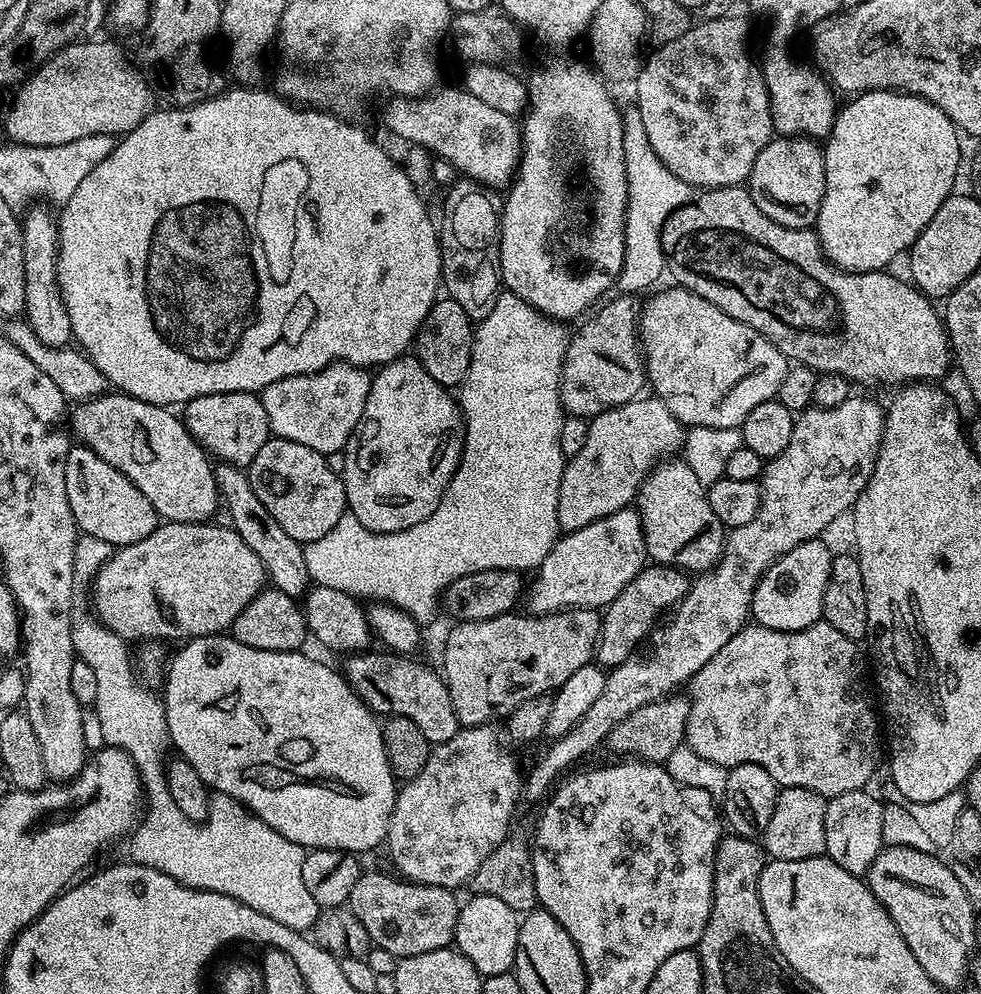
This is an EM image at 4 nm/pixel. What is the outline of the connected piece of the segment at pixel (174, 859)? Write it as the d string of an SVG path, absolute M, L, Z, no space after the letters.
M216 794L211 797L211 812L207 820L214 824L222 824L222 830L204 830L206 832L204 838L200 836L188 838L188 834L166 834L166 830L156 830L156 826L141 826L137 823L127 841L127 844L129 843L127 859L133 864L158 870L174 878L178 883L186 885L187 888L226 894L250 906L250 910L258 910L258 914L266 914L266 918L274 918L274 922L282 922L282 926L295 932L307 933L315 929L322 910L318 902L314 902L310 890L306 890L305 884L302 883L305 849L282 838L282 834L266 826L266 822L259 820L244 805L229 796Z

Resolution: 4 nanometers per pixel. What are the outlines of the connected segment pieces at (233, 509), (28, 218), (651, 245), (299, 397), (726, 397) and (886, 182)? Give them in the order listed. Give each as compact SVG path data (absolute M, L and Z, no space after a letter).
M220 462L215 465L214 471L219 499L228 503L228 516L232 519L229 520L230 527L239 534L242 542L246 542L246 546L250 546L250 550L258 554L271 587L293 598L307 596L312 579L306 570L304 545L290 538L290 534L286 534L286 530L282 530L282 526L278 526L274 518L270 518L270 510L266 510L266 506L258 502L258 494L254 494L248 473L243 467Z
M32 208L23 213L20 229L24 243L24 281L26 298L23 315L37 338L51 348L63 348L73 339L70 314L60 297L60 287L56 281L56 267L60 253L60 225L53 209Z
M634 106L623 113L624 118L624 169L628 183L628 209L624 215L624 261L620 271L618 288L624 294L640 294L660 275L665 275L666 261L660 235L666 218L674 210L687 204L690 186L682 182L654 154L646 138L646 126L642 126L640 111Z
M333 362L317 372L270 382L259 397L273 437L302 442L302 446L310 446L310 450L325 454L340 454L347 449L348 439L362 418L362 410L366 410L371 385L372 376L365 369L354 364Z
M679 286L671 287L672 288L666 289L665 292L658 293L657 296L650 297L648 301L643 301L640 310L638 335L642 345L642 355L646 361L647 383L650 385L651 391L668 407L670 414L674 414L674 418L685 426L740 428L741 425L743 425L746 414L750 414L750 410L754 410L754 406L762 406L762 402L766 402L775 397L778 386L782 382L786 370L790 367L790 361L788 357L781 354L765 336L758 334L750 326L746 326L742 322L730 318L730 314L718 310L718 306L714 306L714 302L706 302L706 298L694 294L688 288L681 288Z
M881 90L878 92L862 92L851 97L848 105L841 107L836 114L836 120L832 123L832 132L826 137L824 150L824 197L820 213L814 225L814 231L820 238L820 248L824 251L824 257L835 264L836 267L846 272L878 272L889 267L888 263L895 258L899 252L907 253L912 244L922 234L922 230L938 214L938 206L946 202L948 197L953 195L956 184L956 175L960 172L960 139L961 133L938 106L930 101L924 100L921 96L909 96L907 92L895 90Z

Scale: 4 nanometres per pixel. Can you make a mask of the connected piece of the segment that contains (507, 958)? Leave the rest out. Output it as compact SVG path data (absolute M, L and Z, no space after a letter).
M473 895L471 899L469 904L465 903L460 909L460 917L456 923L455 951L462 953L479 970L481 977L513 971L518 950L518 930L521 917L514 910L510 910L506 902L493 896Z

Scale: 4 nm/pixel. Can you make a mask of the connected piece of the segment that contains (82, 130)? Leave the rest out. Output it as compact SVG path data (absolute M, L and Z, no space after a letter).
M103 38L93 39L93 44L80 44L81 42L73 42L65 45L60 51L53 53L51 59L45 60L28 76L22 84L19 85L18 93L12 100L12 105L8 108L8 113L4 116L4 132L9 136L11 143L16 146L23 146L29 148L30 146L62 146L74 142L78 138L86 138L87 136L100 136L100 135L115 135L123 134L125 132L133 132L138 125L148 116L152 115L154 109L157 107L157 97L154 95L154 88L151 83L148 84L144 81L144 76L138 69L132 65L132 60L119 48L116 44L111 44L108 40Z

